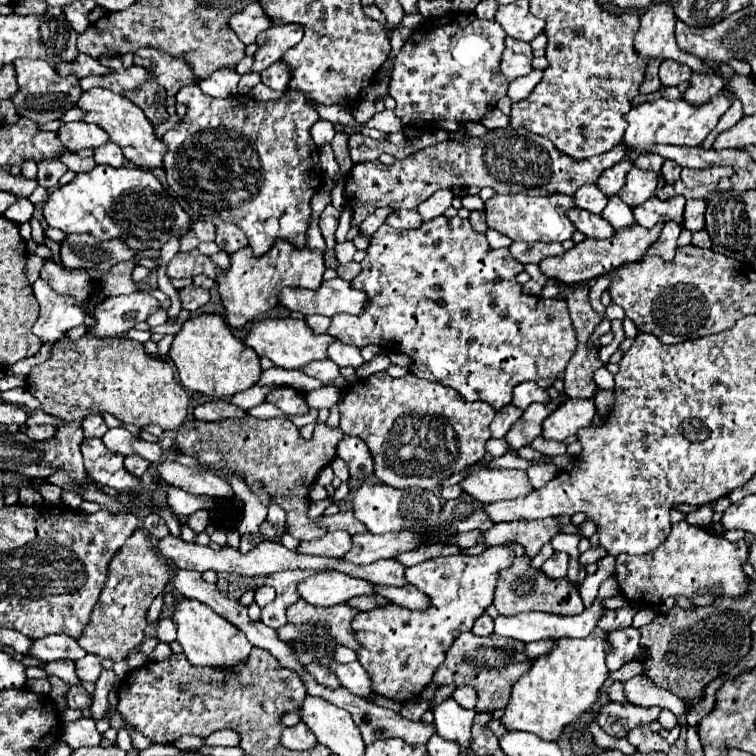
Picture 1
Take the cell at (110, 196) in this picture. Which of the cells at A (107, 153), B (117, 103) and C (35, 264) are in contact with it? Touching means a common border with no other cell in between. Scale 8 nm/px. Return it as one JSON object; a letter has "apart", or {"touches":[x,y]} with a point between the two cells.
{"A":{"touches":[111,165]},"B":{"touches":[140,167]},"C":"apart"}

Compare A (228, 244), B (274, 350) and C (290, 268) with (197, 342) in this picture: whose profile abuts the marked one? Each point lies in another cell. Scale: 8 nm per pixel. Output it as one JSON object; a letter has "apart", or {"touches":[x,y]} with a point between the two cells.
{"A":"apart","B":{"touches":[252,348]},"C":{"touches":[226,322]}}

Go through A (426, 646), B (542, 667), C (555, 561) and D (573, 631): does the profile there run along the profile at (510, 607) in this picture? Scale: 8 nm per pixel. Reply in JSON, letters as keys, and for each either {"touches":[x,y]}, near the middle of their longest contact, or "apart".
{"A":{"touches":[498,578]},"B":"apart","C":{"touches":[550,577]},"D":{"touches":[542,611]}}

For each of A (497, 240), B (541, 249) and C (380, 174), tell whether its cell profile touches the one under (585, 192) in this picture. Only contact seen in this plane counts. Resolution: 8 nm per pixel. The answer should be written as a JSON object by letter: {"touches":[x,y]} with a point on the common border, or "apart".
{"A":"apart","B":"apart","C":{"touches":[584,185]}}

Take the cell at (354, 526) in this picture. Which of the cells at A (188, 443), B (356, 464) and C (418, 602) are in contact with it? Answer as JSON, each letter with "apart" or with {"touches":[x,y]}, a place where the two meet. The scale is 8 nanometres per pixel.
{"A":{"touches":[319,526]},"B":"apart","C":"apart"}

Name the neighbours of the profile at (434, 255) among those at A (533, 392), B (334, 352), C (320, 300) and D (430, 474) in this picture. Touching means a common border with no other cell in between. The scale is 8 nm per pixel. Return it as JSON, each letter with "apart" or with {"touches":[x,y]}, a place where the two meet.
{"A":{"touches":[531,381]},"B":{"touches":[347,343]},"C":{"touches":[362,309]},"D":{"touches":[453,389]}}

